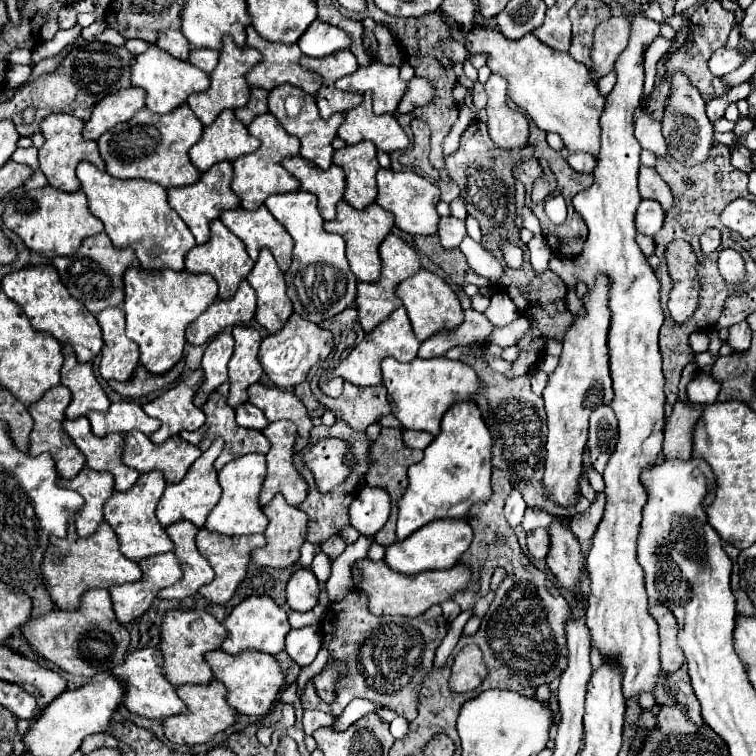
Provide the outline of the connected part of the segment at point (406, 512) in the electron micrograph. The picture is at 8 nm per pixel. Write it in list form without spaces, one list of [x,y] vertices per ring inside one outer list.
[[[471,401],[451,407],[441,421],[441,433],[425,449],[425,457],[409,467],[409,487],[399,499],[397,539],[401,541],[437,519],[465,519],[475,503],[489,501],[491,449],[493,437],[485,427],[479,407]]]

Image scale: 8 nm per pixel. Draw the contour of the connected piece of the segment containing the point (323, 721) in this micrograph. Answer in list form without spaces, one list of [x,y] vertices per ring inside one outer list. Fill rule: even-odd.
[[[307,711],[303,715],[305,735],[313,735],[319,727],[331,726],[335,721],[337,721],[337,717],[333,717],[333,715],[321,713],[321,711]]]

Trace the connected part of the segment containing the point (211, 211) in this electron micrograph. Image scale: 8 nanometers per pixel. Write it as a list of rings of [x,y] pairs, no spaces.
[[[221,161],[221,163],[213,165],[209,171],[205,171],[197,183],[187,185],[187,187],[171,187],[171,189],[167,189],[169,205],[187,223],[187,227],[191,229],[197,245],[203,245],[203,243],[209,241],[209,225],[211,225],[211,221],[219,219],[223,211],[235,209],[235,207],[241,205],[239,197],[231,189],[231,181],[233,181],[233,165],[229,161]]]

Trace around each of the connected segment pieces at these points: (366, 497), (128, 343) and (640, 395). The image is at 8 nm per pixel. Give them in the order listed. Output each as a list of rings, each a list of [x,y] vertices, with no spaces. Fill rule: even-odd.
[[[365,485],[351,503],[349,517],[351,525],[361,533],[373,537],[391,513],[391,497],[383,487]]]
[[[107,307],[97,315],[97,321],[105,341],[99,373],[103,379],[127,381],[139,363],[139,347],[125,335],[125,313],[121,307]]]
[[[629,15],[633,19],[631,27],[631,39],[625,51],[615,61],[617,71],[617,83],[613,91],[607,95],[607,105],[601,115],[601,153],[593,171],[593,185],[579,195],[573,197],[573,205],[579,209],[579,215],[589,227],[589,237],[585,241],[585,249],[579,257],[563,261],[563,257],[553,255],[551,257],[551,271],[563,279],[567,289],[573,289],[577,281],[583,281],[587,287],[595,285],[595,279],[599,275],[607,275],[609,279],[609,311],[611,311],[611,325],[609,325],[609,367],[611,367],[611,379],[613,379],[613,401],[611,407],[619,419],[619,441],[615,447],[615,453],[611,455],[603,479],[605,479],[605,495],[607,505],[603,519],[595,531],[595,537],[591,541],[591,549],[587,553],[587,571],[589,571],[589,607],[587,607],[587,627],[591,631],[591,645],[599,649],[601,657],[605,661],[617,663],[623,675],[623,695],[625,699],[635,699],[641,693],[655,691],[659,683],[661,661],[659,661],[659,627],[657,621],[649,615],[649,601],[643,585],[643,569],[637,561],[637,539],[639,539],[639,525],[641,525],[641,507],[647,501],[647,491],[639,481],[641,471],[647,465],[653,465],[659,459],[661,445],[663,445],[663,427],[665,427],[665,379],[661,373],[661,353],[659,353],[659,329],[663,325],[663,309],[659,305],[659,281],[655,277],[653,267],[647,263],[647,257],[639,249],[635,241],[635,211],[641,203],[639,191],[637,191],[637,173],[639,173],[639,141],[633,135],[633,113],[639,107],[641,93],[643,93],[643,63],[641,53],[643,49],[659,35],[659,23],[653,19],[647,19],[643,15]]]

